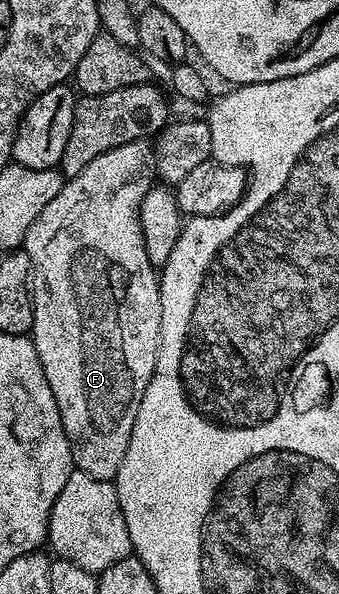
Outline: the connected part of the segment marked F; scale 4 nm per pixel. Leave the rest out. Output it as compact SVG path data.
M147 139L126 142L122 146L114 146L114 150L106 150L106 154L98 154L86 170L77 176L65 179L62 190L46 202L42 214L34 218L30 230L26 230L22 251L30 258L32 274L32 345L38 350L38 362L42 362L42 370L46 374L46 382L50 382L50 390L54 394L54 402L58 402L58 414L62 418L62 426L66 430L66 438L70 442L73 465L79 471L90 474L90 478L115 481L118 466L122 466L122 457L126 454L126 446L130 446L130 430L134 430L134 418L138 418L138 406L142 406L142 394L146 394L146 386L150 386L150 378L154 374L154 366L160 349L160 331L162 330L162 298L160 297L160 277L155 265L146 254L146 246L140 229L140 207L145 194L154 187L154 148Z

